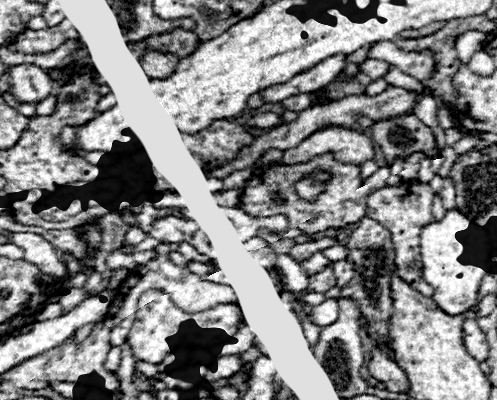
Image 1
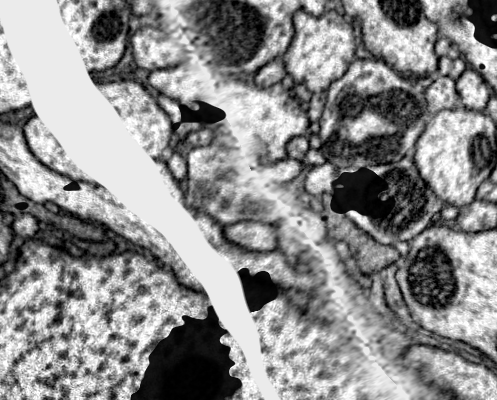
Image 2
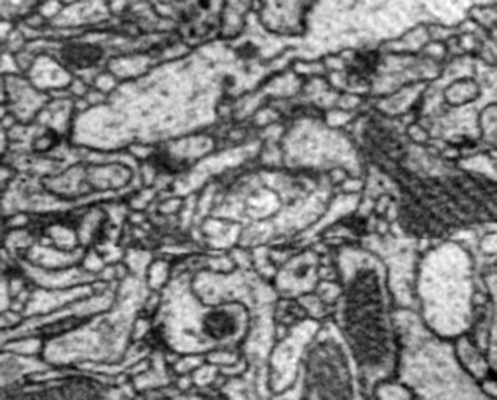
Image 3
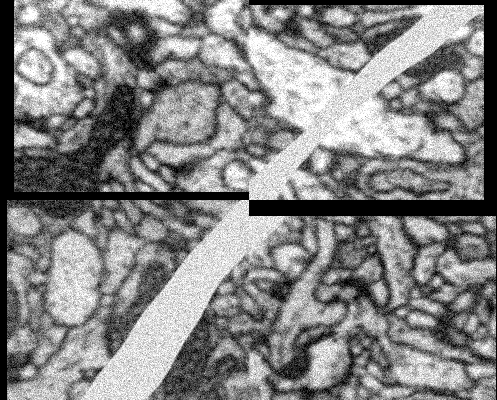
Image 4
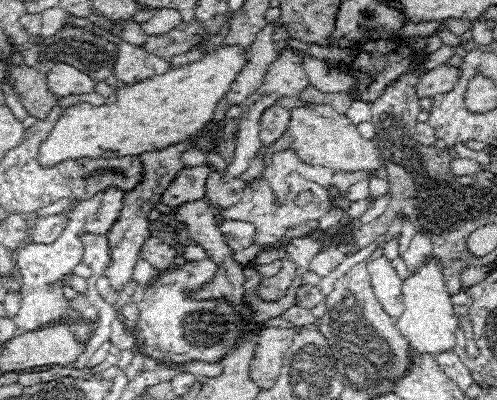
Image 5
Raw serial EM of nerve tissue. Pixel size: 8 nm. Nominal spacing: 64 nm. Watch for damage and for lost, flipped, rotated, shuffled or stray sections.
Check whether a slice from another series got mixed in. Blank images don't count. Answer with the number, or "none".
2

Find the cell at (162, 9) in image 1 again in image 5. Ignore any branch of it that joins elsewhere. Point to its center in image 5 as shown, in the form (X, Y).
(213, 13)

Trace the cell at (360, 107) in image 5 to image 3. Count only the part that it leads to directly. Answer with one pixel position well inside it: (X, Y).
(349, 102)

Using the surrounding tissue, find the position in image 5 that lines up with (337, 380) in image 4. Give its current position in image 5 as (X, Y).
(151, 350)

